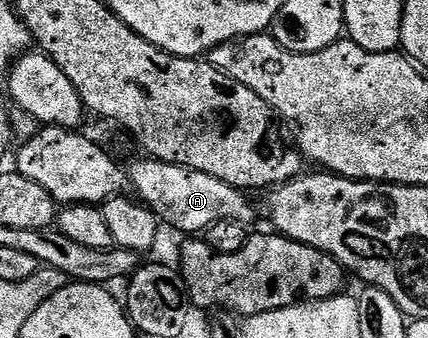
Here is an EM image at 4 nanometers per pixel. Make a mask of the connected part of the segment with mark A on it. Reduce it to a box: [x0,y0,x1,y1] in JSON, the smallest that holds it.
[128,161,254,235]

